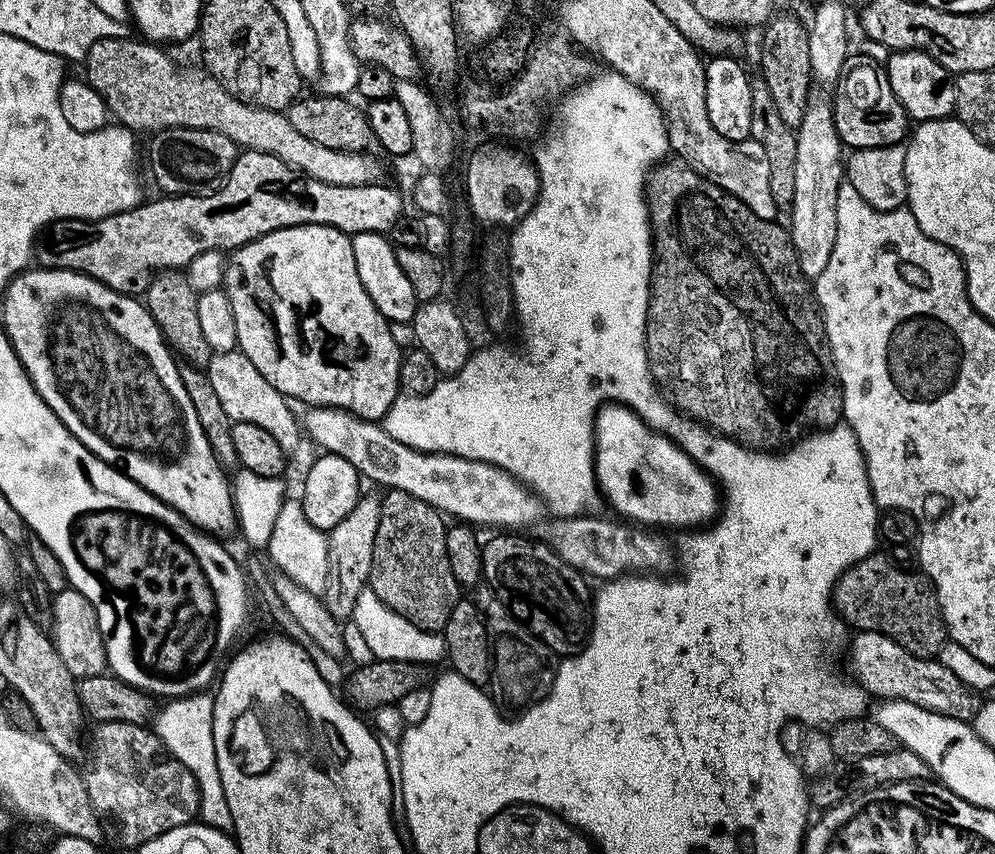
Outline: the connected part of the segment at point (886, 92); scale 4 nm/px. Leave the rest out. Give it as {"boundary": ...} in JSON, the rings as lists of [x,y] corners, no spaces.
{"boundary":[[[872,64],[852,66],[840,77],[834,89],[836,97],[830,100],[841,145],[848,147],[849,144],[849,149],[855,150],[901,143],[909,135],[910,117],[902,102],[898,102],[888,81],[887,71],[883,67],[875,68]]]}

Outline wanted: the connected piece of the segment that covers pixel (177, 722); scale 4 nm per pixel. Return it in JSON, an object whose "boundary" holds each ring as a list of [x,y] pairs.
{"boundary":[[[193,694],[172,698],[167,701],[164,709],[157,711],[154,716],[154,731],[171,752],[172,757],[182,762],[194,774],[200,787],[200,815],[203,823],[211,828],[225,830],[232,827],[232,815],[224,797],[222,778],[218,774],[218,762],[214,754],[214,730],[212,729],[212,701],[208,694]]]}

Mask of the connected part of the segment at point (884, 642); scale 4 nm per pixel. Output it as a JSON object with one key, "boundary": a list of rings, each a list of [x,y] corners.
{"boundary":[[[857,631],[852,645],[848,648],[848,668],[851,679],[873,697],[880,700],[901,700],[914,702],[922,710],[937,712],[955,720],[972,722],[977,713],[977,693],[954,670],[950,670],[939,659],[927,660],[910,654],[898,642],[886,638],[877,632]]]}

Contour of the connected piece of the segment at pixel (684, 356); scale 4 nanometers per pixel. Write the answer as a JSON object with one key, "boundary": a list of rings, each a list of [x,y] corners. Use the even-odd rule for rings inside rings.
{"boundary":[[[680,158],[665,159],[649,172],[646,199],[652,239],[648,242],[648,264],[644,271],[644,291],[638,304],[634,347],[642,352],[642,374],[646,374],[648,383],[652,383],[650,390],[656,392],[656,398],[664,404],[664,408],[670,409],[672,416],[678,417],[683,424],[696,424],[697,430],[708,432],[715,440],[728,440],[729,446],[741,448],[751,456],[779,452],[782,446],[799,441],[813,430],[823,430],[841,423],[844,395],[840,389],[840,378],[836,374],[824,318],[814,299],[813,289],[798,266],[798,254],[792,245],[791,231],[776,220],[758,218],[737,196],[723,192],[712,180],[699,176]]]}

